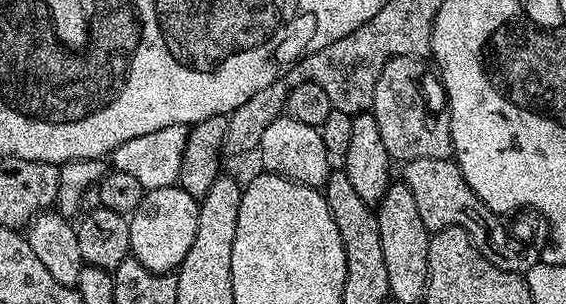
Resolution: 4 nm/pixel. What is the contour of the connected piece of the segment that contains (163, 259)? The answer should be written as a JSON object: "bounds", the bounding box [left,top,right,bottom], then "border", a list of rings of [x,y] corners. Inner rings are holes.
{"bounds":[128,186,200,273],"border":[[[179,186],[148,189],[143,202],[139,202],[133,215],[128,217],[132,259],[152,272],[176,273],[183,258],[187,258],[187,250],[191,250],[191,242],[195,242],[200,209],[198,197],[187,194],[187,190]]]}

